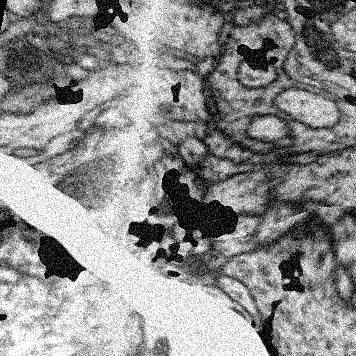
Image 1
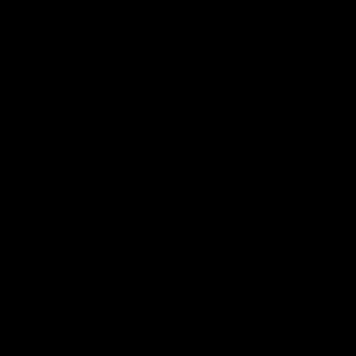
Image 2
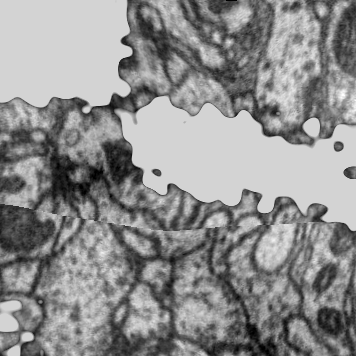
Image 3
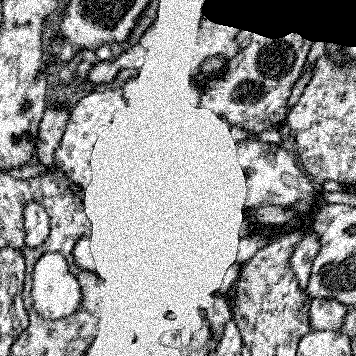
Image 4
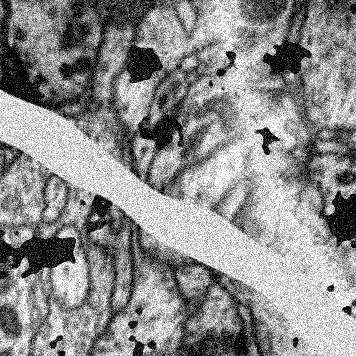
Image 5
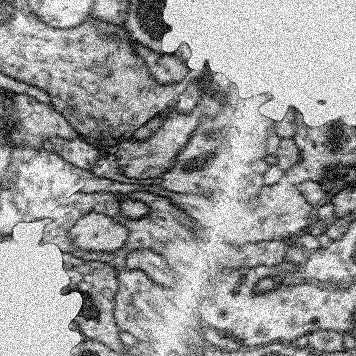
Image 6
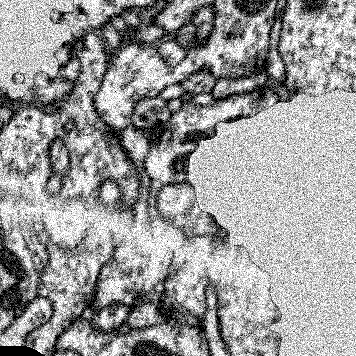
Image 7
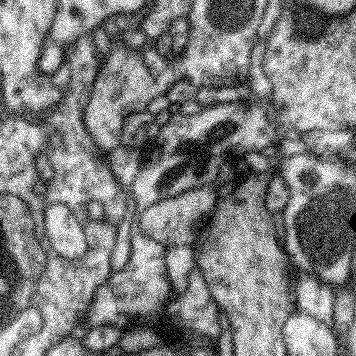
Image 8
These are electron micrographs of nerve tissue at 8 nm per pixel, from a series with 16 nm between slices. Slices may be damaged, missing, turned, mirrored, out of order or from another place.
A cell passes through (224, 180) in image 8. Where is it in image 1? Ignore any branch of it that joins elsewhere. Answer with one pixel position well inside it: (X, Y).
(238, 195)

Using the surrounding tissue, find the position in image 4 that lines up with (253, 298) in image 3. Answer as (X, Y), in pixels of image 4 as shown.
(72, 342)

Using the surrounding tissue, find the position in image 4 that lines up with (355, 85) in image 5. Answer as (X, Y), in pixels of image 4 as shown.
(347, 148)

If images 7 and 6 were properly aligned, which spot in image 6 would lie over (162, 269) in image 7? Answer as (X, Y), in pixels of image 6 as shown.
(44, 158)

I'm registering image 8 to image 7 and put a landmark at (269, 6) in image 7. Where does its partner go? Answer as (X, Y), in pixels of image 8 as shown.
(250, 26)

